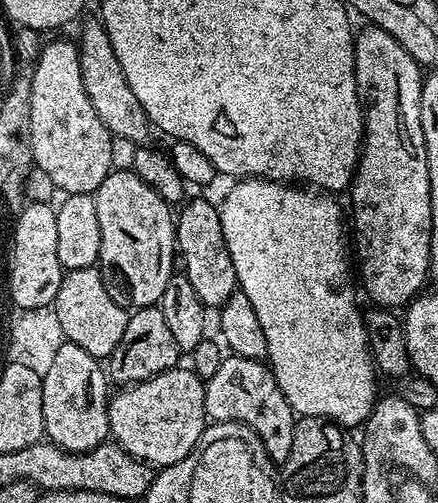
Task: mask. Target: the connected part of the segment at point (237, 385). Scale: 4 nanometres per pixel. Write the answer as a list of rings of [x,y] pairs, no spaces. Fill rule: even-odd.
[[[228,354],[221,361],[221,369],[217,369],[217,373],[213,373],[213,377],[206,380],[205,409],[208,420],[217,423],[244,423],[252,427],[257,437],[261,437],[275,464],[282,465],[289,457],[293,449],[297,414],[290,407],[266,362]]]

